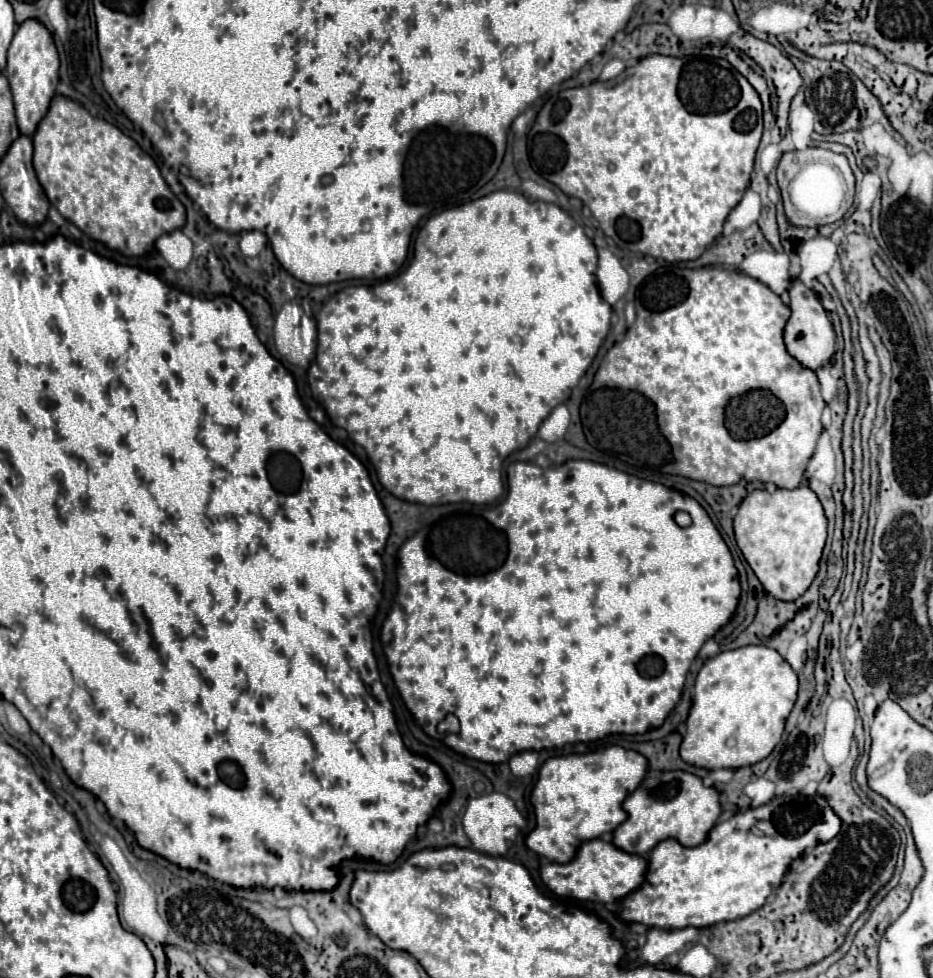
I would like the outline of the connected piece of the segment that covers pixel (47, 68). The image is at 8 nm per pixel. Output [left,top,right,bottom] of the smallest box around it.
[4,18,58,136]

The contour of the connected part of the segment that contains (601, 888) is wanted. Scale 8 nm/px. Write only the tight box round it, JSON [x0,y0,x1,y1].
[540,840,646,902]

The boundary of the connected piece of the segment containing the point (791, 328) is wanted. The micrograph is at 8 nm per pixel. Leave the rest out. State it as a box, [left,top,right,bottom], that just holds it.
[784,278,836,370]

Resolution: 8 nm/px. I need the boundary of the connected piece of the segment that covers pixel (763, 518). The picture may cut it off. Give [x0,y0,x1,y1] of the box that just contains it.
[734,486,826,600]

